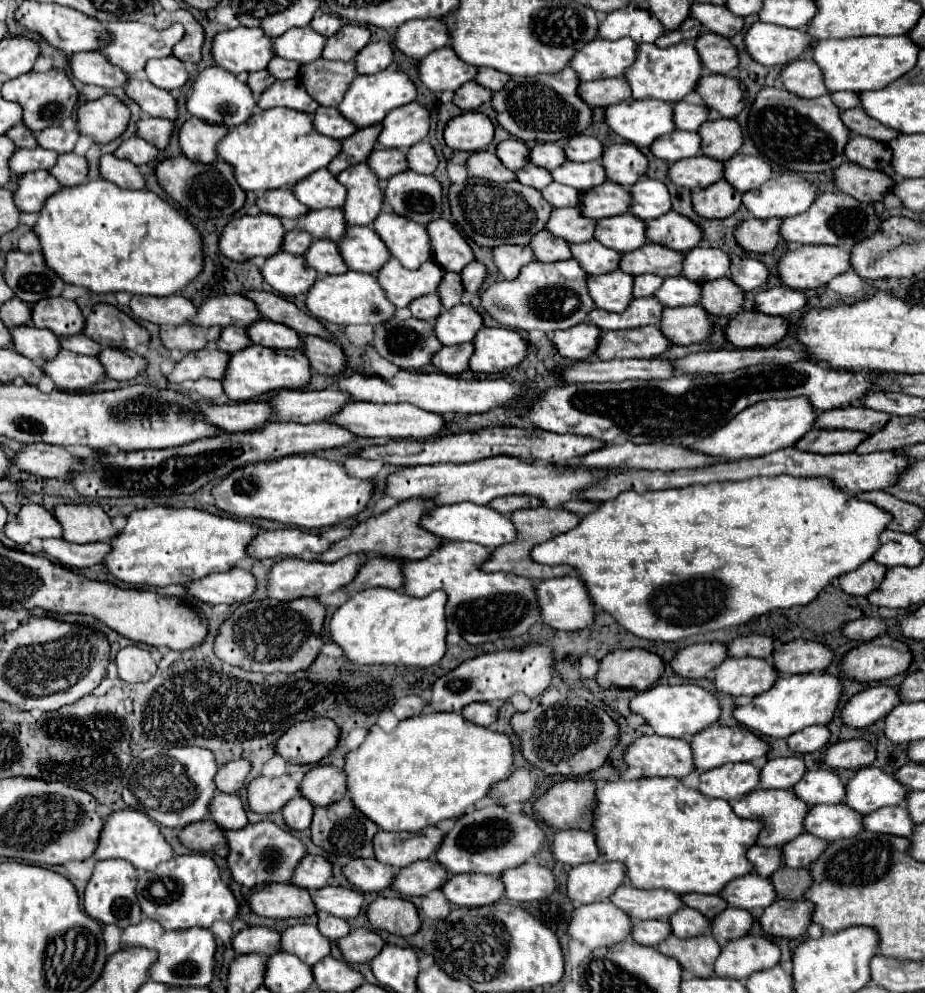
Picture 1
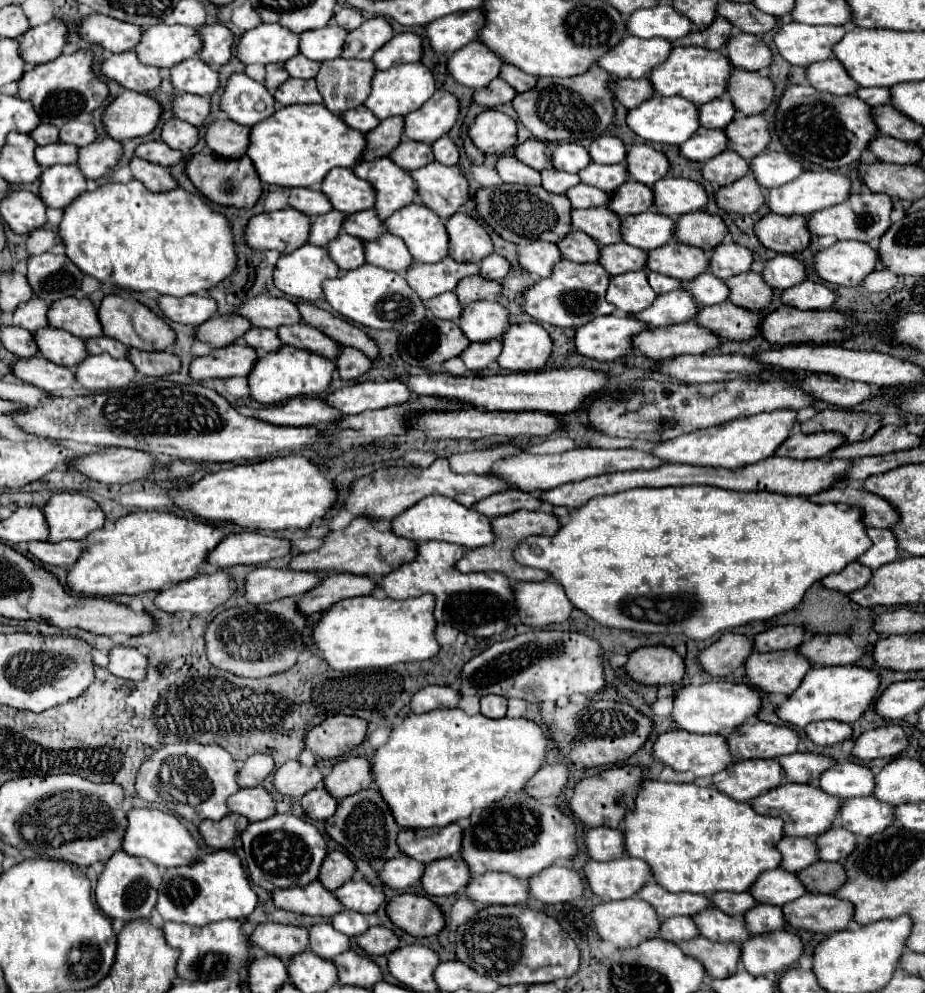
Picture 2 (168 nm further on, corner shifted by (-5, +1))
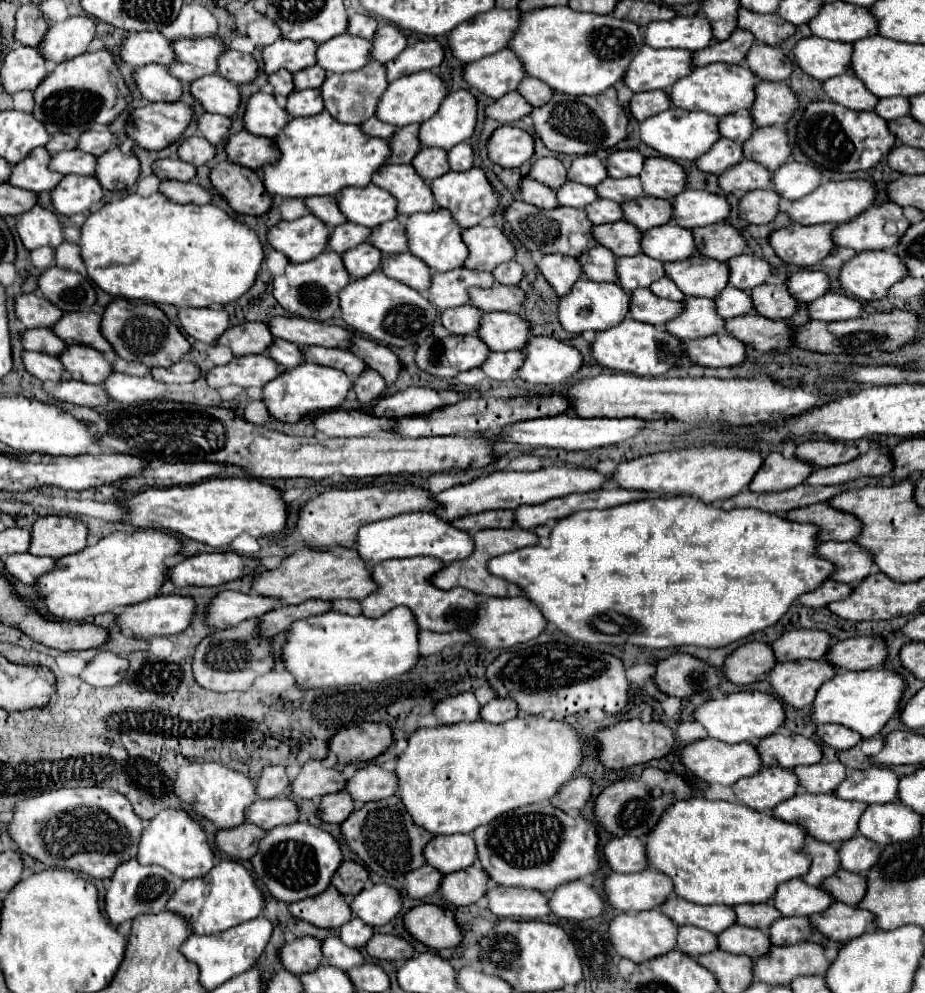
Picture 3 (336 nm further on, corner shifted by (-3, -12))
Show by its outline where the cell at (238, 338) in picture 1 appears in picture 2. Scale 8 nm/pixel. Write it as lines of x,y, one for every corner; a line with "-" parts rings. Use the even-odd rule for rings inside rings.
252,327
244,333
244,343
252,349
256,349
258,355
264,355
264,353
270,353
270,351
276,351
282,343
276,335
274,329
258,329
258,327

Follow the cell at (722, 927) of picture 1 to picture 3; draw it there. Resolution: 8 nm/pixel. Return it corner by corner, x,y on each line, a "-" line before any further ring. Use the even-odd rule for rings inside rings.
780,918
768,930
770,940
776,946
804,942
804,940
808,940
810,932
812,932
812,924
808,918

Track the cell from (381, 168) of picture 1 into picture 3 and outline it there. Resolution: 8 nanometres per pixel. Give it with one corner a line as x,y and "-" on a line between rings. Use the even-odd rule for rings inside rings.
422,148
422,152
412,160
412,166
426,182
432,182
450,170
448,152
444,148

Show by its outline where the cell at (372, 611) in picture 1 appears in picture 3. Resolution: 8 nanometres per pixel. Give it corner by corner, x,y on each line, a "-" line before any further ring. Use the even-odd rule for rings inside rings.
394,608
380,618
348,616
338,612
326,612
310,616
306,620
294,620
288,630
286,644
282,648
284,668
294,676
300,688
326,688
326,686
350,686
364,682
384,682
394,676
408,672
418,662
418,626
414,626
414,616
408,608

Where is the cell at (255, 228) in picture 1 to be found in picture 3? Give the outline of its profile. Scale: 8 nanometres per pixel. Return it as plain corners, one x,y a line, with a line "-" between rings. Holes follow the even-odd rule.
312,214
292,222
278,222
268,234
270,246
284,252
290,262
308,262
316,258
326,250
328,238
330,228

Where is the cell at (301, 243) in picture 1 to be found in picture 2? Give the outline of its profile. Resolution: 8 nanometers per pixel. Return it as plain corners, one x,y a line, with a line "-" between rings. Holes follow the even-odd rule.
330,211
326,215
318,215
310,223
308,243
318,245
318,247
326,247
328,241
332,241
340,233
340,227
342,227
344,219
346,219
346,215
340,213
340,211

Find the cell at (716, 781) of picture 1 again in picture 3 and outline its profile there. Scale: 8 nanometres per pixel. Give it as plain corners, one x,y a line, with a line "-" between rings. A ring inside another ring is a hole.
770,766
750,778
738,780
732,788
742,804
762,812
792,798
800,790
800,784
792,770

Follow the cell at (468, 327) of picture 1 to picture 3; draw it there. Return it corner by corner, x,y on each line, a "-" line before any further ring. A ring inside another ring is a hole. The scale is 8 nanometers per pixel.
486,312
478,334
492,352
522,350
532,336
530,320
512,312

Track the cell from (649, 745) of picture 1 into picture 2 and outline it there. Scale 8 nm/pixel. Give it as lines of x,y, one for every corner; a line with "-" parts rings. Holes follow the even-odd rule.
682,729
658,735
658,739
654,741
654,747
652,747
652,757
656,761
672,767
674,771
690,771
696,777
712,777
714,773
718,773
724,767
728,767
730,763
734,763
734,759
728,753
724,737
720,737
720,735
696,735
696,733
688,733

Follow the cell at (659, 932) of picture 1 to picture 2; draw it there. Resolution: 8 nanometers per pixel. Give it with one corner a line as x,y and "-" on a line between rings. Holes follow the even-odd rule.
670,917
660,923
660,937
670,943
680,943
700,935
692,917

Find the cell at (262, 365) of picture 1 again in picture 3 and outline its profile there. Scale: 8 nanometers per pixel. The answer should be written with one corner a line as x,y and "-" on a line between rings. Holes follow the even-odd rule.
300,364
300,368
286,370
278,378
274,378
270,384
264,386
264,402
268,412
280,420
280,422
298,422
300,418
312,414
312,412
324,412
338,408
344,400
348,390
352,388
352,380
336,368
320,366
320,364

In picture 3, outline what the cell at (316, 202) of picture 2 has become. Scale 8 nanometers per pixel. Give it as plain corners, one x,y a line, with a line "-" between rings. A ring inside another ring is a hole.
312,196
310,200
304,202
312,210
312,214
318,216
322,222
326,222
330,228
336,228
338,224
346,222
346,216
338,208
336,196

